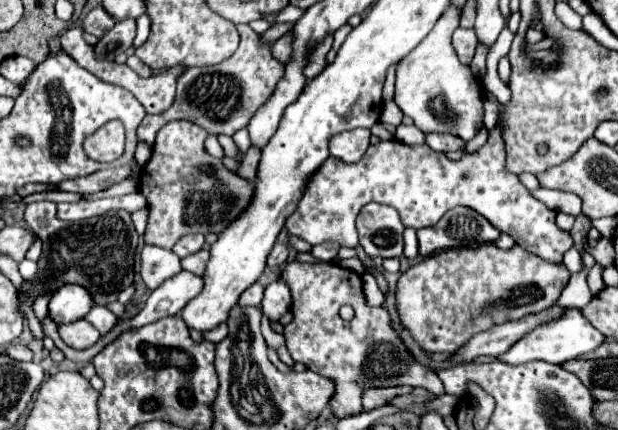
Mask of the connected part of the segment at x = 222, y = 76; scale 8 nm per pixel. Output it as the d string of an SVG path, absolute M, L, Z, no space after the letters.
M238 25L240 45L236 53L212 67L192 67L184 69L176 81L176 99L170 109L160 115L146 115L138 127L138 141L154 145L154 137L168 121L174 119L188 119L204 127L208 121L212 127L204 127L208 133L224 133L234 135L238 129L246 127L252 115L272 97L276 83L284 75L284 65L280 65L272 53L270 45L260 45L256 35L248 25Z

